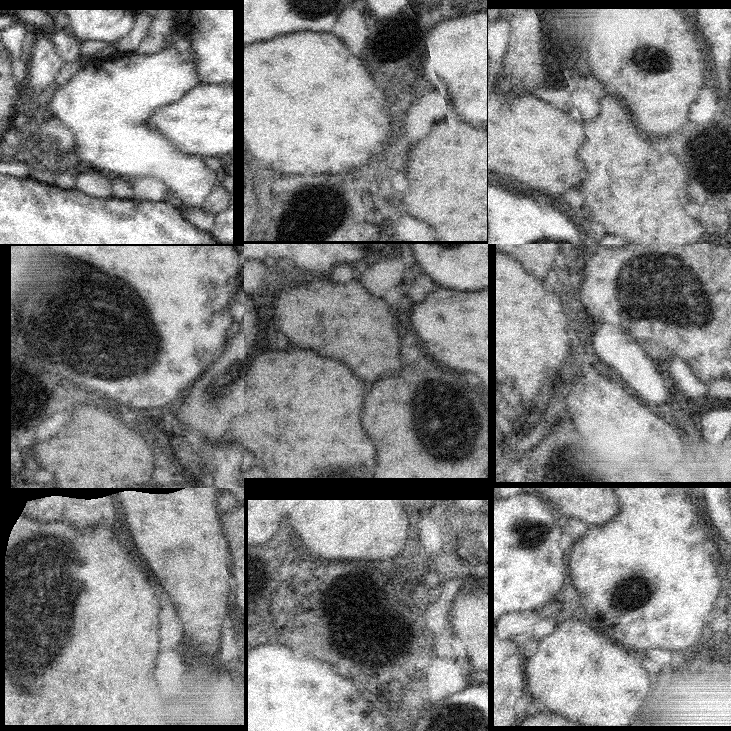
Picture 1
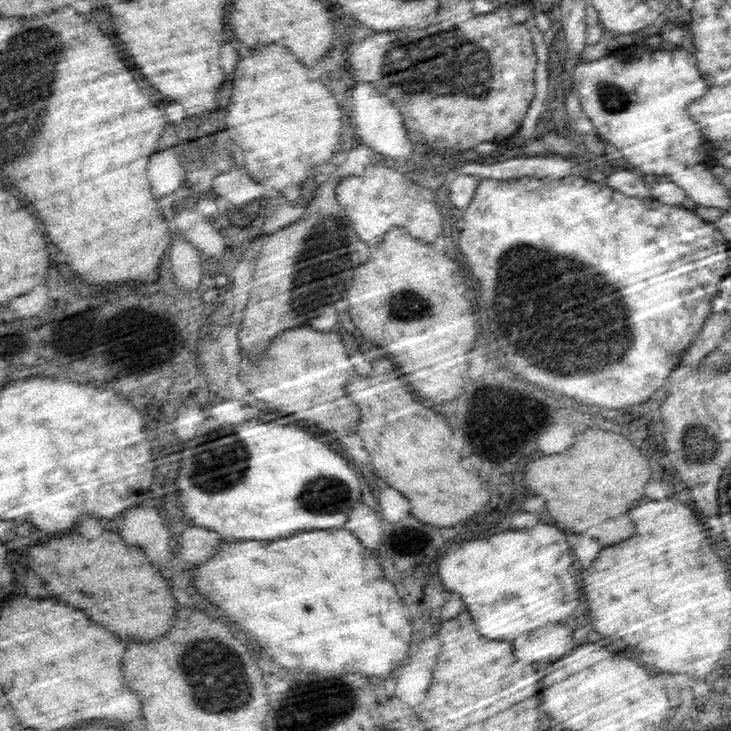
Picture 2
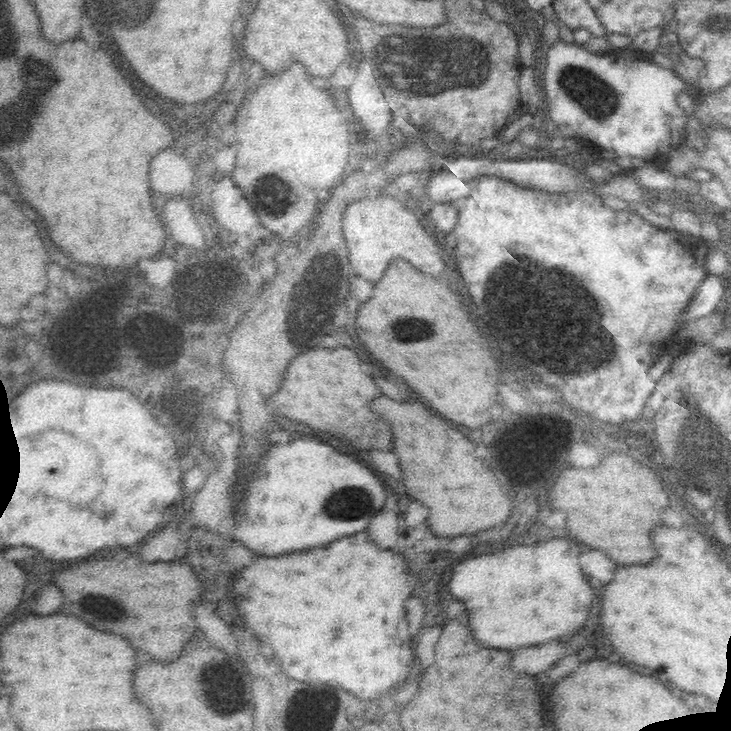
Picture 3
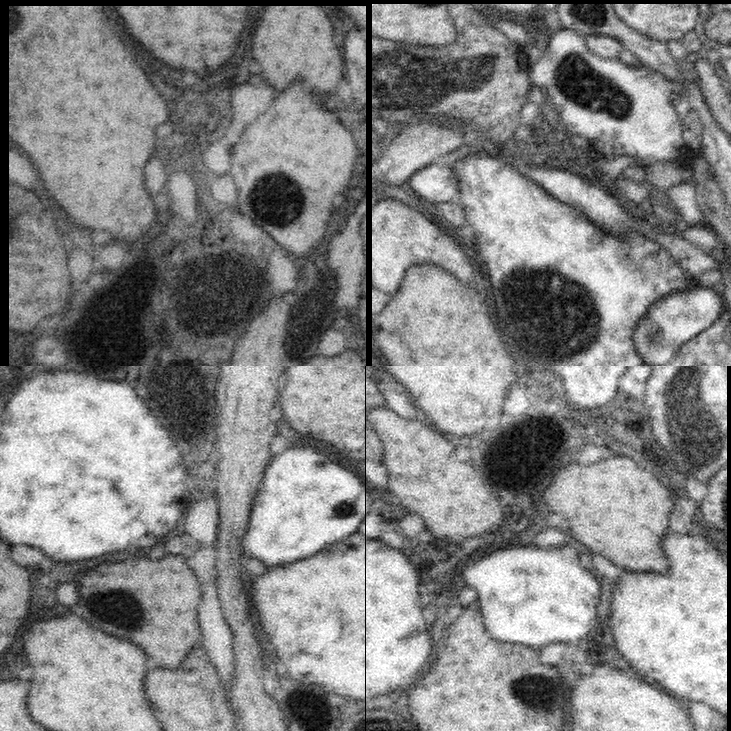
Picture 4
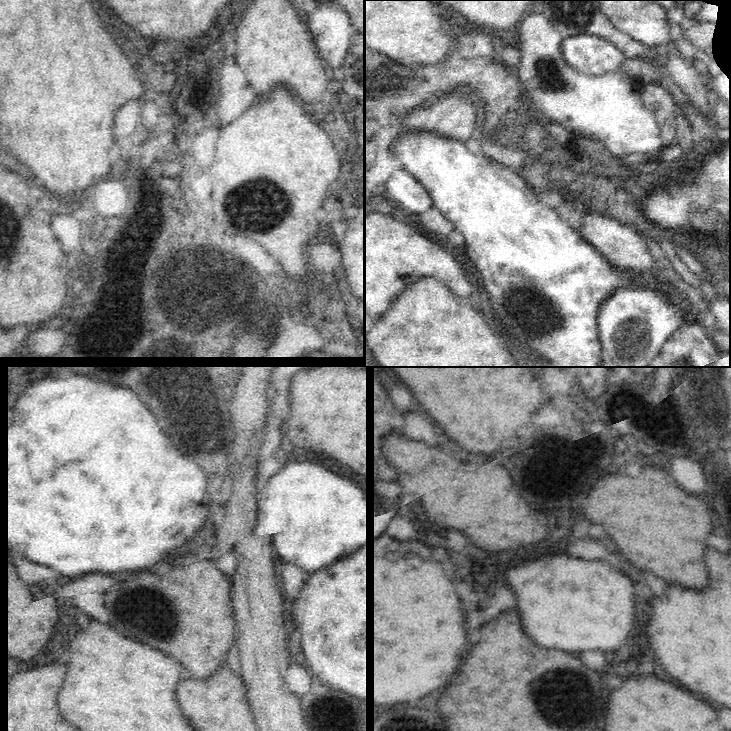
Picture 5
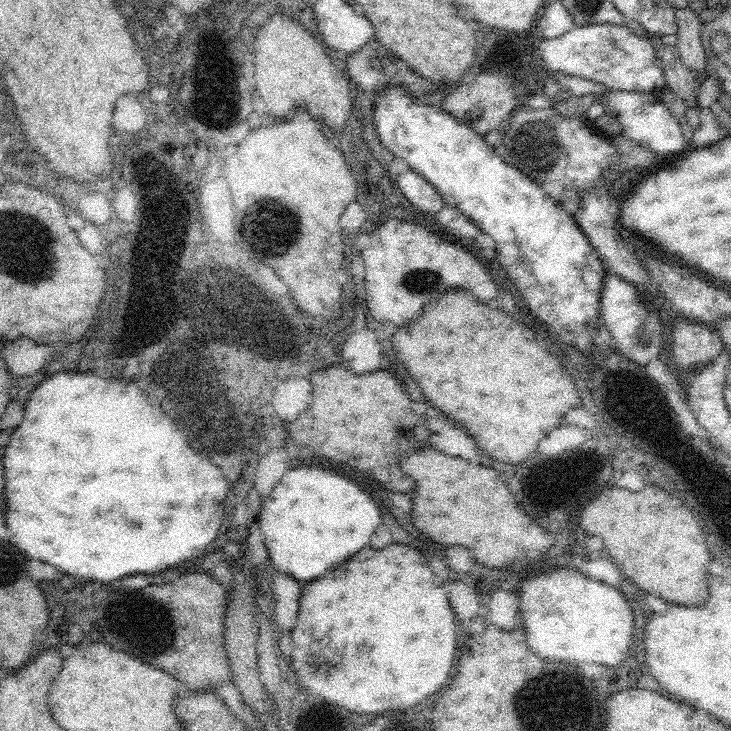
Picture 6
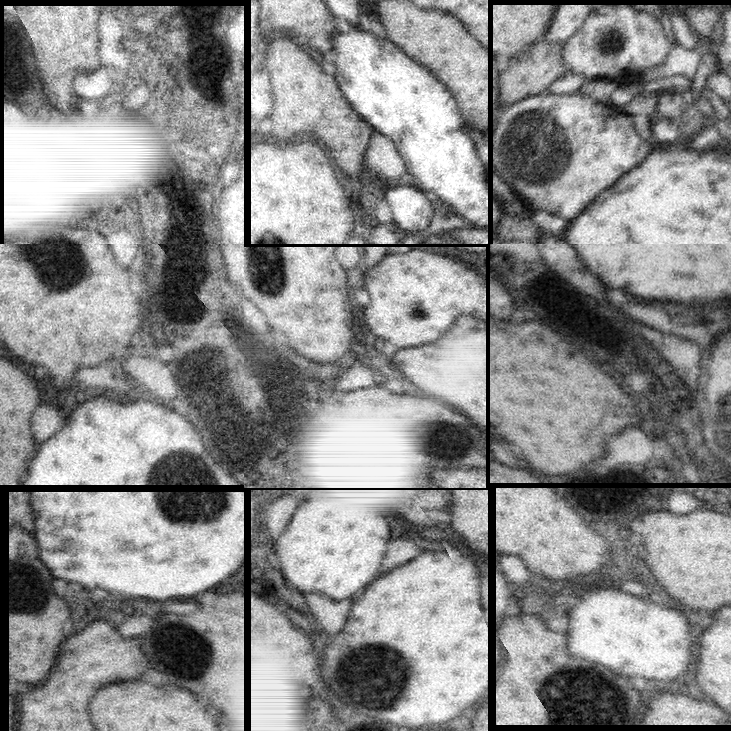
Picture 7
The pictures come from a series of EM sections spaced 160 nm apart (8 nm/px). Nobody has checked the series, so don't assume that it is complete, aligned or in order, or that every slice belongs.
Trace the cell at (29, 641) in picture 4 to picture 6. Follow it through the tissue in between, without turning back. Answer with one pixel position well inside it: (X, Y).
(102, 698)

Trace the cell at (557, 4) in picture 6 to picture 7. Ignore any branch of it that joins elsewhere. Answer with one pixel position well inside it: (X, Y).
(572, 13)

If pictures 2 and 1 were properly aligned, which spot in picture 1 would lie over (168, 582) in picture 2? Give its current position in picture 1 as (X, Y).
(413, 340)

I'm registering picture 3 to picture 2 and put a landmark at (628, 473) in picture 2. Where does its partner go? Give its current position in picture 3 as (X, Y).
(631, 485)

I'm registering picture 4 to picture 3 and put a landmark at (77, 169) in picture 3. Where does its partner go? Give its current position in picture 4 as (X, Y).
(82, 153)

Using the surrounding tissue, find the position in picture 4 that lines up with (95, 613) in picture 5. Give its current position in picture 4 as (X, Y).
(76, 616)

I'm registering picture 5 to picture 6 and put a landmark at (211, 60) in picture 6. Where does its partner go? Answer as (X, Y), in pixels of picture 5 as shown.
(198, 55)

